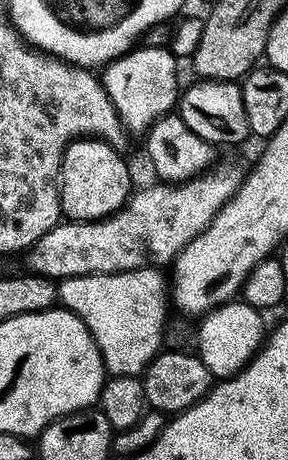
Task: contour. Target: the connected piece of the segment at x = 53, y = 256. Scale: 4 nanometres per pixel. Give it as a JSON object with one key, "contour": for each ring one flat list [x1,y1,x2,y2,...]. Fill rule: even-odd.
{"contour":[[219,166,187,182,138,189,120,210,98,222,58,222,51,232,29,247,24,255,29,265,26,267,42,278,60,280,84,274,121,274,124,270,161,268,164,262,165,265,172,263,182,248,208,228,213,217,241,186,243,170,237,166]]}

